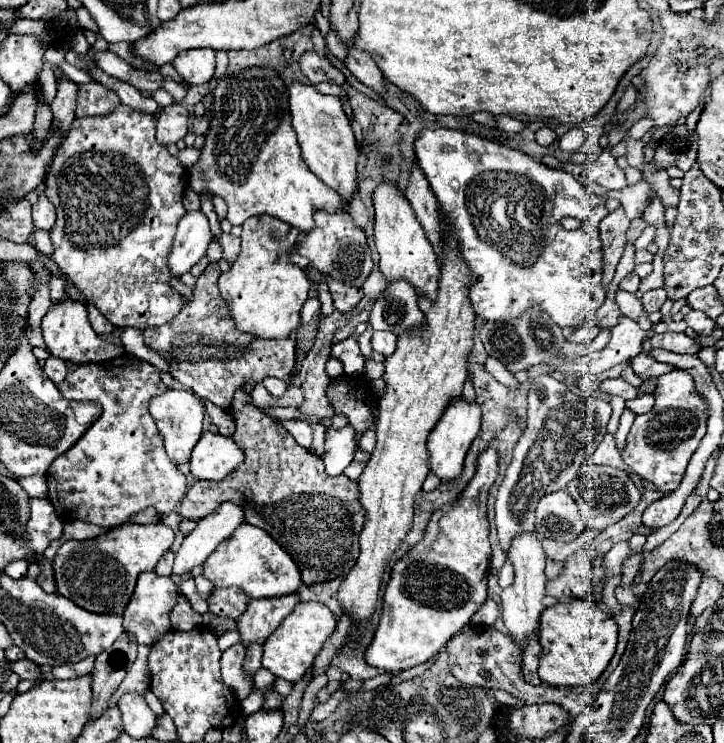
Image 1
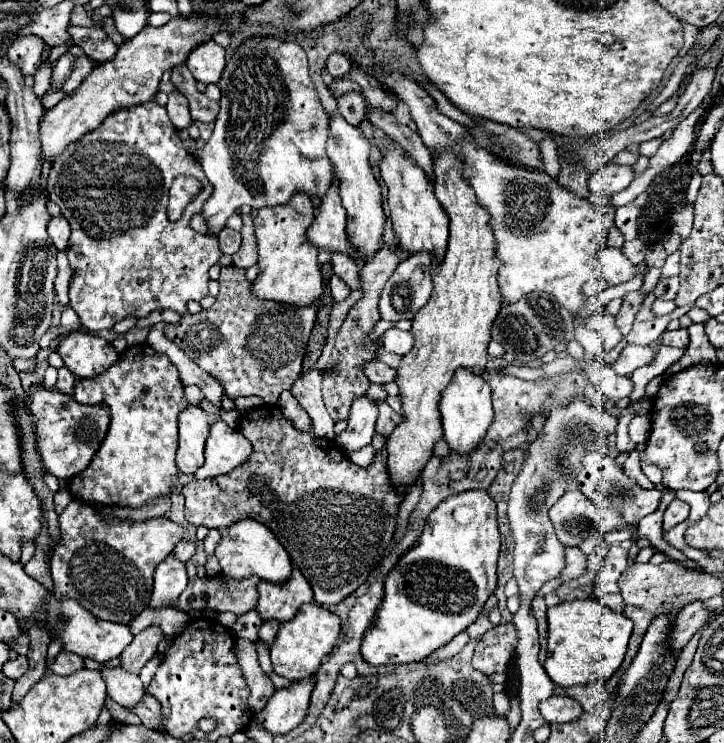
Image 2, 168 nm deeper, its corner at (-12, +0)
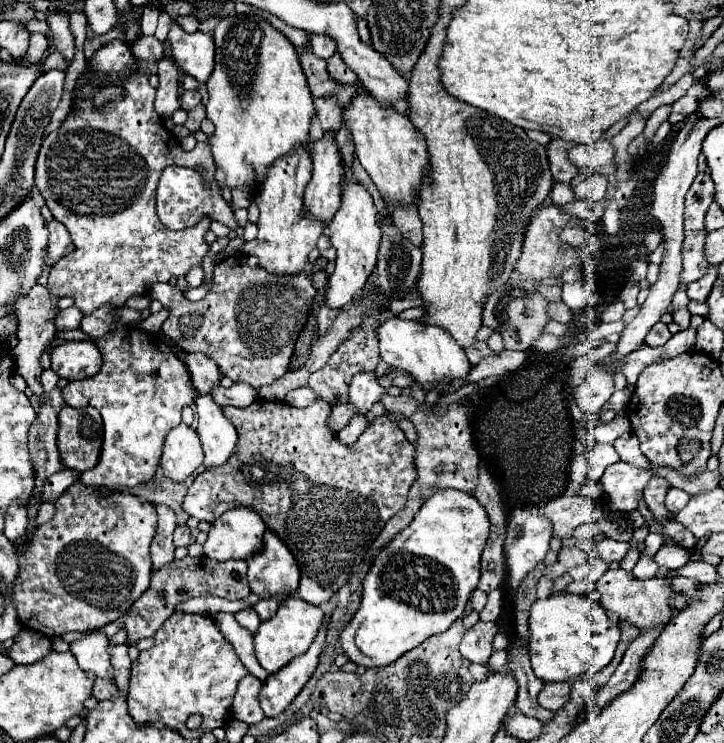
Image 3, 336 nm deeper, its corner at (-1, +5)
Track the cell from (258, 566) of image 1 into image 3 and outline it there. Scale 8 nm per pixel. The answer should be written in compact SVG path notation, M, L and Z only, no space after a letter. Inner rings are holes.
M233 508L217 518L203 544L205 556L217 562L247 560L263 550L265 522L249 508Z

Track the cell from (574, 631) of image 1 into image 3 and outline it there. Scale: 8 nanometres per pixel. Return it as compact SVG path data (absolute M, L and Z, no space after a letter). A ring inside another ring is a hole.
M569 592L551 594L545 600L537 600L531 606L531 614L529 614L529 656L531 656L533 672L543 682L573 680L581 674L597 674L613 660L619 636L621 636L619 624L607 616L607 612L599 602L581 594L569 594Z

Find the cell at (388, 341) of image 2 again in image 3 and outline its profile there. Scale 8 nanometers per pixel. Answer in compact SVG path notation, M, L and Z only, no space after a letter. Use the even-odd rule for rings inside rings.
M389 318L385 320L379 330L379 352L381 358L391 364L393 368L409 372L419 384L429 386L433 382L441 382L445 378L465 380L471 372L471 364L459 344L441 328L437 326L421 326L417 320L401 320Z

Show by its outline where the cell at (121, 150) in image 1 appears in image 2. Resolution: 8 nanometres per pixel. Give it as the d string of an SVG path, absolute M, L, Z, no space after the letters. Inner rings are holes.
M154 99L142 105L112 113L98 129L70 143L52 163L46 189L50 201L62 209L62 215L72 227L68 261L76 267L76 277L70 281L70 305L90 331L112 329L120 319L134 315L146 317L154 309L174 309L186 313L188 299L200 301L208 295L208 269L218 263L220 247L214 235L200 235L190 227L190 219L202 213L202 205L212 195L212 185L204 175L198 159L182 145L176 127L170 123L166 109ZM176 175L194 175L202 181L202 193L186 207L180 221L170 223L166 217L168 187Z

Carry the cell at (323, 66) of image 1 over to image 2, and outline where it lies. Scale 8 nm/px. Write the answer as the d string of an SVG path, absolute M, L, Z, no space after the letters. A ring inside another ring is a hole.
M330 53L326 69L328 69L328 73L332 77L344 77L350 71L350 67L352 67L352 61L346 55L342 55L342 53Z

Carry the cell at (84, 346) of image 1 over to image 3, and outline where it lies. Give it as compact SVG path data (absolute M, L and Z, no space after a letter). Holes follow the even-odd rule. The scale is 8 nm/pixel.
M91 340L63 342L51 350L51 370L61 378L83 380L101 370L101 352Z

